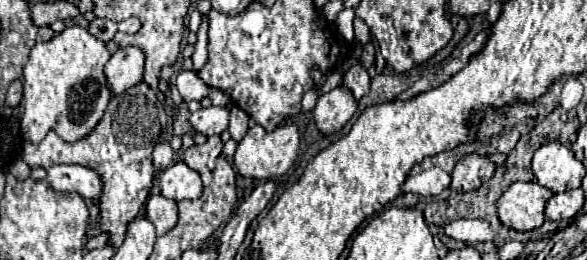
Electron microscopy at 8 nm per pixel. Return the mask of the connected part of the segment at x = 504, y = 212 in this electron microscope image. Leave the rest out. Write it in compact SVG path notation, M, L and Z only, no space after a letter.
M514 182L498 200L498 218L504 226L516 228L518 232L540 228L544 222L544 206L550 196L552 196L552 192L544 186L540 186L538 182Z

